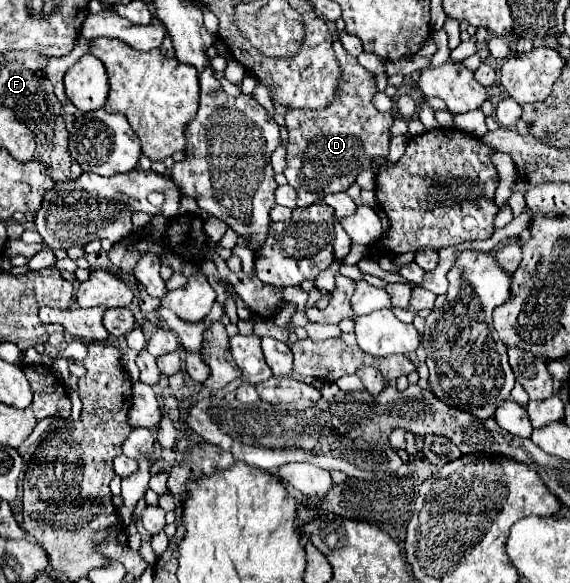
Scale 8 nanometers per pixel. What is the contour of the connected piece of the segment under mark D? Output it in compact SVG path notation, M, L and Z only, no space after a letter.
M334 42L334 52L336 58L340 60L340 68L344 68L344 84L340 86L340 96L336 104L320 110L320 112L304 112L304 110L288 110L286 114L286 128L288 128L288 148L286 148L286 170L284 176L288 178L288 184L296 188L298 192L298 206L310 206L316 200L322 200L326 194L332 192L344 192L348 190L354 182L356 176L362 170L370 170L372 162L376 158L386 158L388 148L390 148L390 126L394 122L392 114L384 114L374 108L372 98L378 92L376 88L376 78L372 72L368 72L364 66L358 64L354 56L350 56L342 42Z

